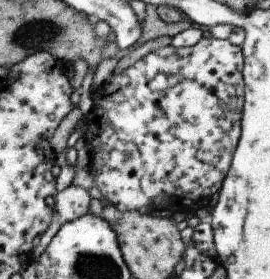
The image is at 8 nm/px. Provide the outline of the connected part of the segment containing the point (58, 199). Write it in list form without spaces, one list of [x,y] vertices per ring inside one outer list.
[[[71,185],[58,192],[54,199],[57,216],[62,222],[68,223],[88,214],[92,198],[88,190]]]

